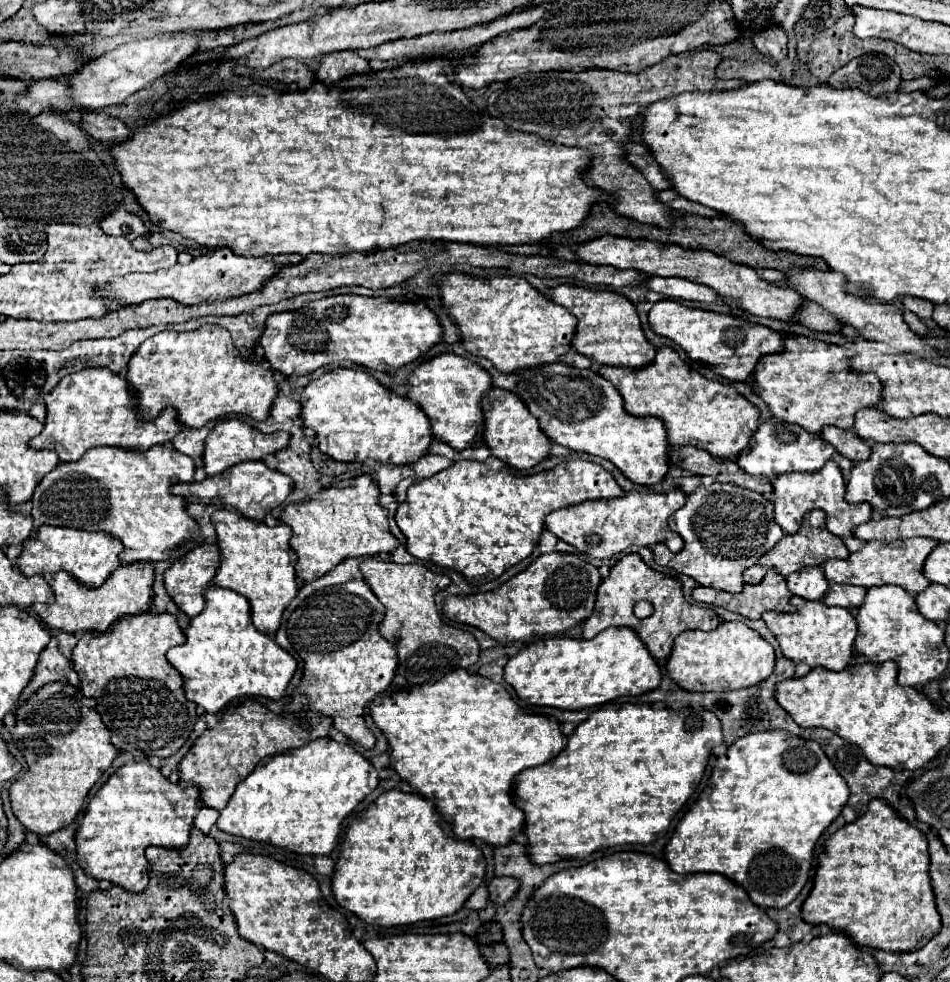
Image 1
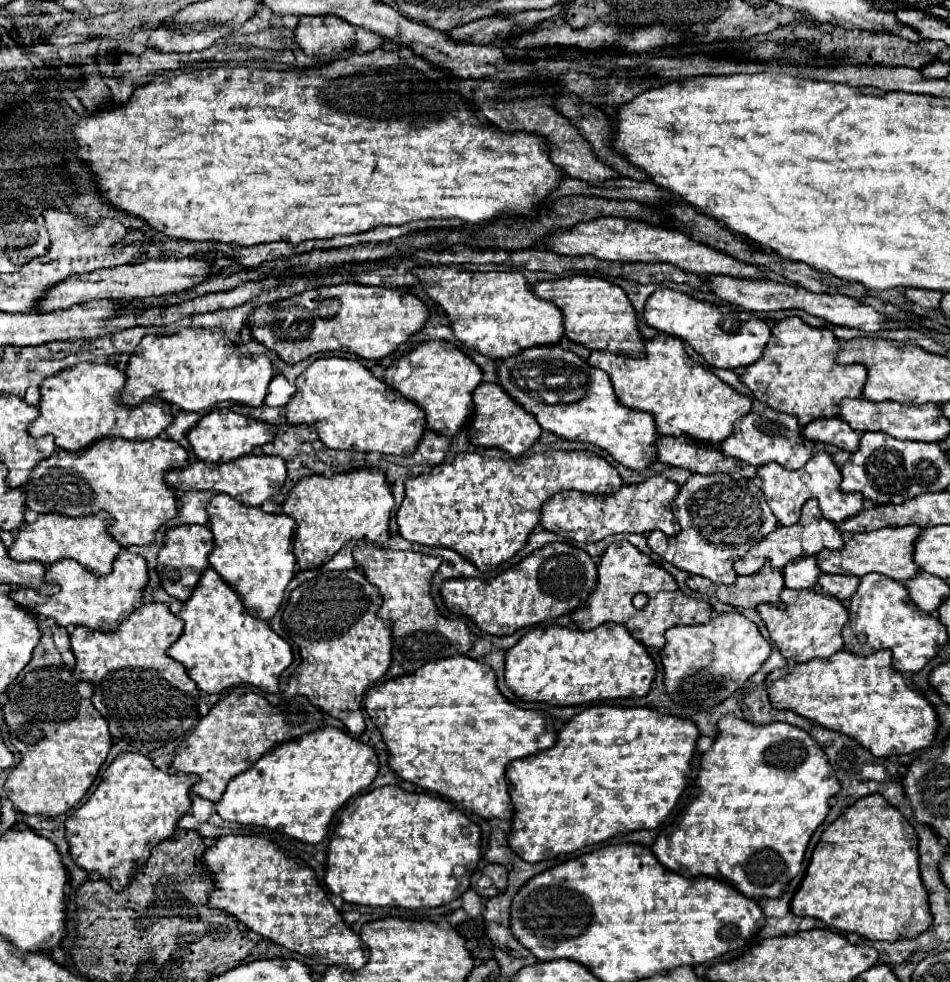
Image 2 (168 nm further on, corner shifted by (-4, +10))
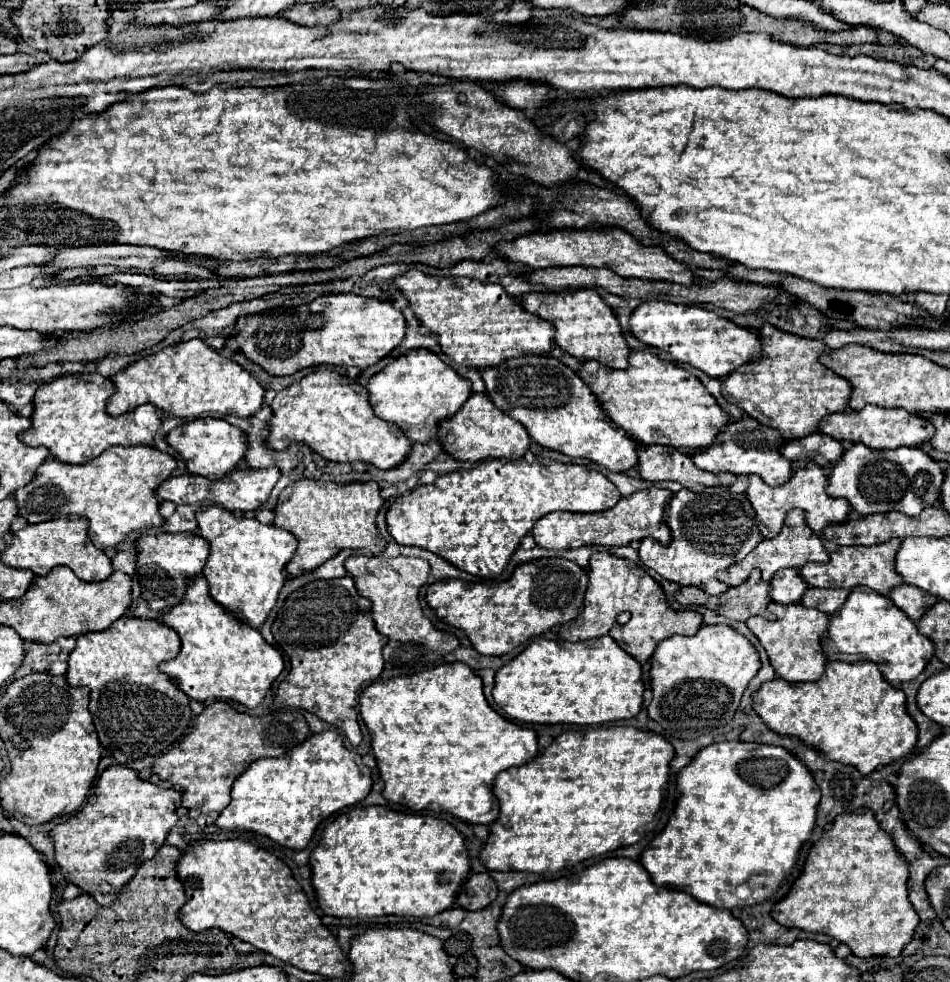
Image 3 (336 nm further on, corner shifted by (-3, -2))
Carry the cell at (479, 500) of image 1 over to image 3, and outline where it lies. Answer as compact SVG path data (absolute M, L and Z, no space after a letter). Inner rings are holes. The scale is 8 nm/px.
M524 458L522 460L490 460L490 462L480 462L476 464L474 468L468 468L468 470L456 470L456 472L448 472L448 474L442 474L436 478L434 484L428 484L428 486L418 486L414 488L410 494L404 494L404 496L398 496L392 506L388 508L386 512L386 528L390 532L390 536L400 544L400 546L420 546L420 548L426 548L430 552L434 552L436 556L448 560L452 566L456 566L458 570L464 570L472 576L477 576L486 581L492 581L500 575L500 572L504 570L504 566L508 564L508 560L512 558L514 550L518 548L520 540L532 530L534 522L540 520L542 516L558 510L558 508L566 508L570 512L602 512L602 510L608 510L612 508L616 502L620 500L620 492L618 488L604 476L600 474L598 470L592 470L588 466L578 466L578 464L562 464L562 462L556 462L556 460L550 460L550 458L542 458L542 460L534 460L534 462L526 462Z

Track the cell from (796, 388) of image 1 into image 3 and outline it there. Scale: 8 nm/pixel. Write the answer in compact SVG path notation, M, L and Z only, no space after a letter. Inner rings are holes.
M762 324L760 330L760 358L730 372L726 382L722 380L722 396L744 410L750 418L782 432L784 440L796 440L818 430L818 422L834 412L848 408L850 384L826 370L818 358L826 344L822 340L808 340Z

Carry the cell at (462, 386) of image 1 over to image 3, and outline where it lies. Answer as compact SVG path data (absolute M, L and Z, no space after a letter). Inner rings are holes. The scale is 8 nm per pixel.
M408 350L368 380L368 400L372 410L384 420L396 424L410 442L428 442L436 438L438 422L456 414L472 394L466 378L458 376L430 350Z

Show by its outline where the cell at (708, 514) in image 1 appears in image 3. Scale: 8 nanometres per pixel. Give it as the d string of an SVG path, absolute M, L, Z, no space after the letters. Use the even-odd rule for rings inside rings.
M726 486L704 488L698 494L682 488L666 506L664 522L672 532L672 544L660 546L654 538L644 538L638 548L640 560L662 578L680 586L698 586L712 596L728 590L724 582L716 580L716 572L740 562L762 540L748 498L744 494L732 494Z

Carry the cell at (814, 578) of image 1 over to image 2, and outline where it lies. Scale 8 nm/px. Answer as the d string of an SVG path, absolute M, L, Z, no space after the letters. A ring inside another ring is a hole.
M811 556L793 560L783 568L785 586L793 590L811 590L819 574L821 570L817 566L817 558L811 558Z

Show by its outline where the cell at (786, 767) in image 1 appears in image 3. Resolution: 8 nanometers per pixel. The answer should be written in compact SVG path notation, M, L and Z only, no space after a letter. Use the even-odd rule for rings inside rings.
M738 740L716 742L716 744L702 748L692 758L692 762L676 774L676 790L678 790L678 802L676 802L674 814L670 816L666 828L642 850L640 864L648 870L652 882L656 886L670 886L670 888L676 888L676 890L682 890L682 892L694 896L696 900L700 900L704 904L710 904L710 906L716 906L716 908L728 908L728 910L740 908L740 906L750 906L750 904L760 904L776 892L776 888L784 882L784 878L794 868L794 864L798 860L800 846L812 834L812 828L816 824L816 806L820 802L820 792L818 792L818 786L814 784L814 778L810 776L808 768L796 756L792 756L788 750L778 748L778 746L754 744L754 742L748 744L748 742L738 742Z

